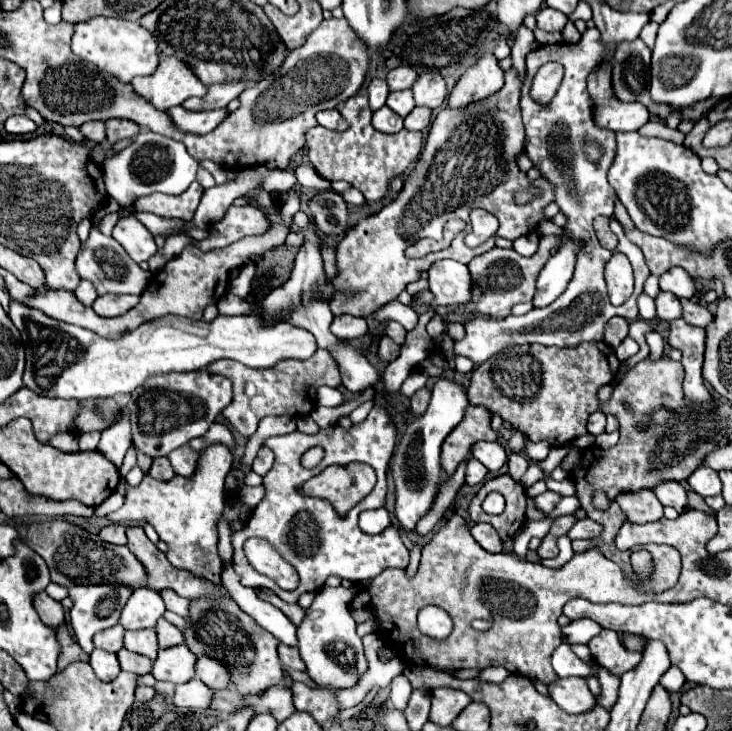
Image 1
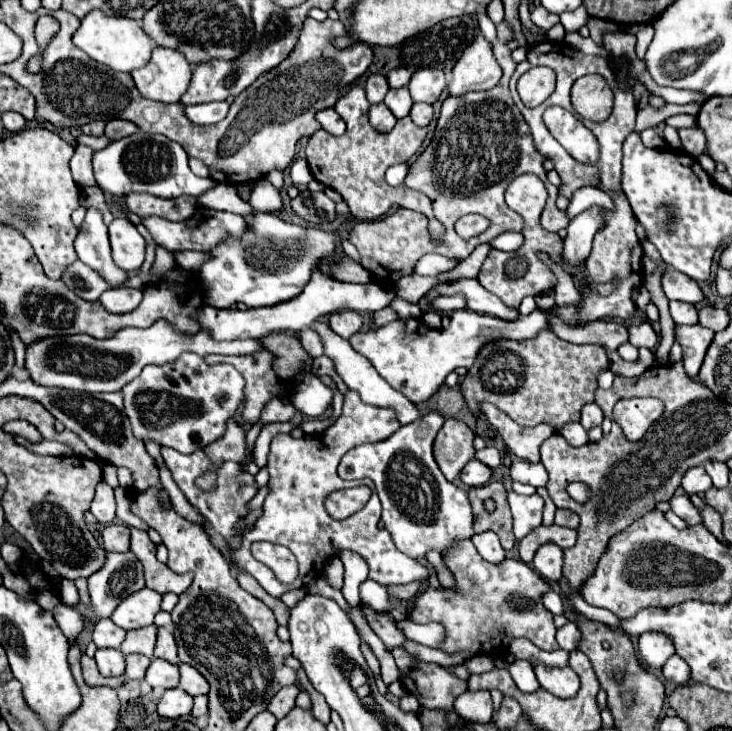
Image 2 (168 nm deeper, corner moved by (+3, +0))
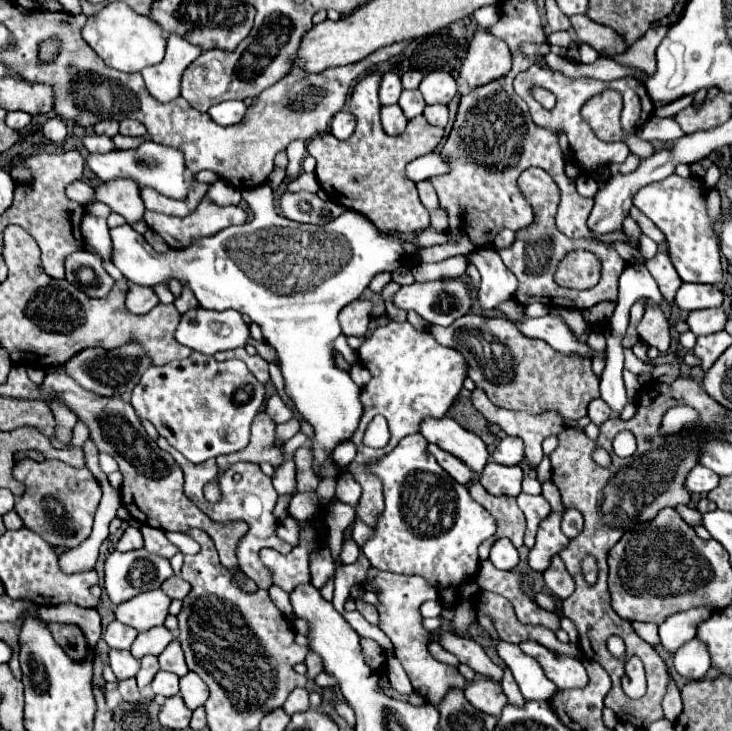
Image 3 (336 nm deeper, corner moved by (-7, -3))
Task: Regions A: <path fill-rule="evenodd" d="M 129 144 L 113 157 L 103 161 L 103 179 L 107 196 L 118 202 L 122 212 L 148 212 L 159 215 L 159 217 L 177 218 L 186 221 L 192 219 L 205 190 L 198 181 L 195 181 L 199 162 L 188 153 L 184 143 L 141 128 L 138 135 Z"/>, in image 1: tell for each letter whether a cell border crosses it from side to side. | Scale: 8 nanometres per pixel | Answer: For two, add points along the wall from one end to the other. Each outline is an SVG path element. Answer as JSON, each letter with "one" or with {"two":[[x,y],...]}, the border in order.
{"A":{"two":[[194,179],[182,192],[177,194],[155,191],[140,196],[133,203],[132,210]]}}

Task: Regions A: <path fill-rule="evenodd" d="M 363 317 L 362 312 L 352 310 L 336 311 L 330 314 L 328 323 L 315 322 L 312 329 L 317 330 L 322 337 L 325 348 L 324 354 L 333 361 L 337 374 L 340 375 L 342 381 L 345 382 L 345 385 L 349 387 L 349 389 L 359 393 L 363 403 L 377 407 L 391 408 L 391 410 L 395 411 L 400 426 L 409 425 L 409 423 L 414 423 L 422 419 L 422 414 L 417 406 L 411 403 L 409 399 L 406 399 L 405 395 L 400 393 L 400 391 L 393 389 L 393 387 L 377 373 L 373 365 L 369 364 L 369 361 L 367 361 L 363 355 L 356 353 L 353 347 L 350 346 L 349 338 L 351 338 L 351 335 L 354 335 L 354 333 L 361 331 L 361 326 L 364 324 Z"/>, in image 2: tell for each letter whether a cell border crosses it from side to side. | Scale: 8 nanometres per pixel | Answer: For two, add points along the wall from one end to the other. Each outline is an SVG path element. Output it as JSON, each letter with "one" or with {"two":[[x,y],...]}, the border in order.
{"A":{"two":[[328,323],[328,326],[333,331],[348,340]]}}

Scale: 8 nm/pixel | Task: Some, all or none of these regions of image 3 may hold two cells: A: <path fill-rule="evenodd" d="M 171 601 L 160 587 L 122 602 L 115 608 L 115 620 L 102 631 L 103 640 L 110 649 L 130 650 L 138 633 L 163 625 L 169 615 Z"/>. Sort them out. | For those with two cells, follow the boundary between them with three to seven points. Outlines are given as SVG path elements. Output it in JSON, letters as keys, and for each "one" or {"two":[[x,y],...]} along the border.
{"A":{"two":[[115,619],[132,627],[137,633]]}}

